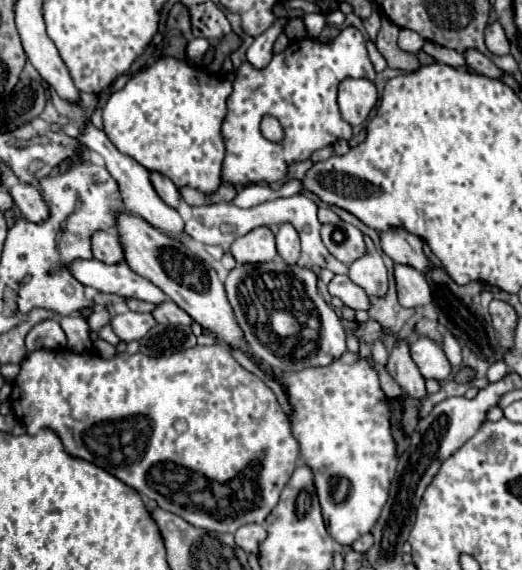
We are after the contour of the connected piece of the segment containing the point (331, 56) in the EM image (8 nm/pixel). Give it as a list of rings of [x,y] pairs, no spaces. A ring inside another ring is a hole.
[[[355,27],[343,29],[329,43],[307,37],[291,57],[287,57],[287,53],[275,55],[261,71],[245,61],[237,71],[233,93],[227,101],[229,111],[223,121],[223,137],[227,143],[223,181],[231,185],[275,183],[285,177],[285,171],[293,161],[309,159],[313,151],[339,139],[351,139],[351,125],[343,121],[337,107],[337,85],[347,77],[375,79],[365,37]],[[263,115],[273,115],[283,125],[285,139],[281,143],[267,141],[261,135],[259,123]]]

